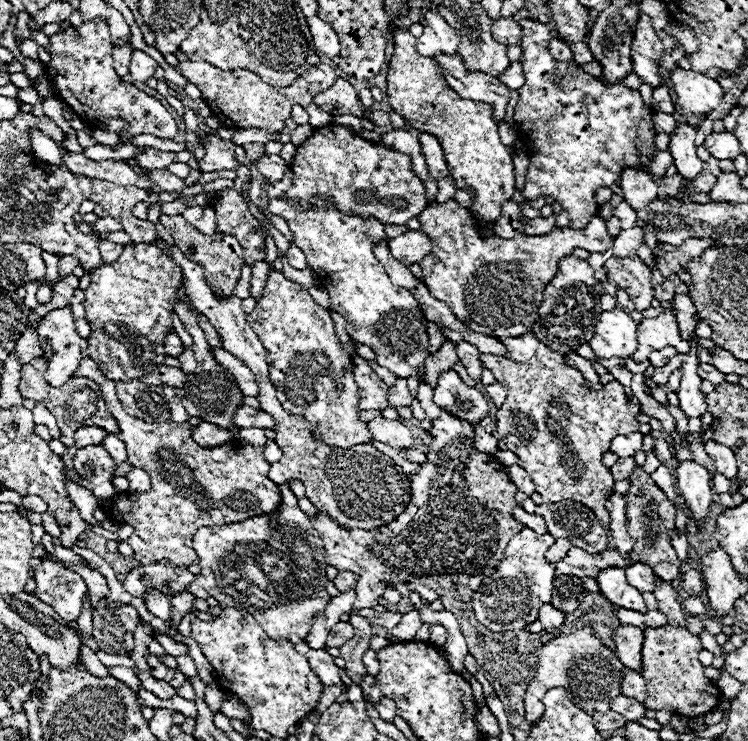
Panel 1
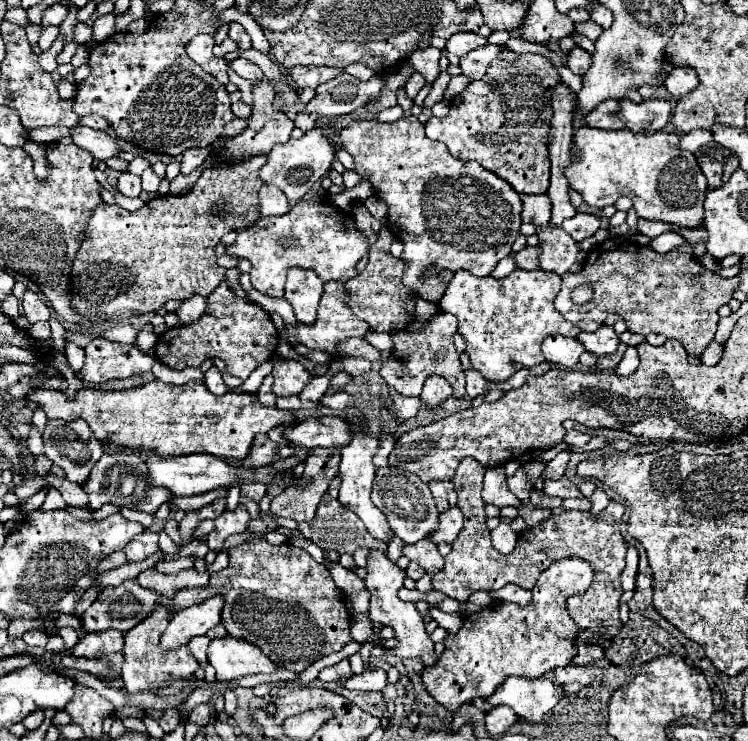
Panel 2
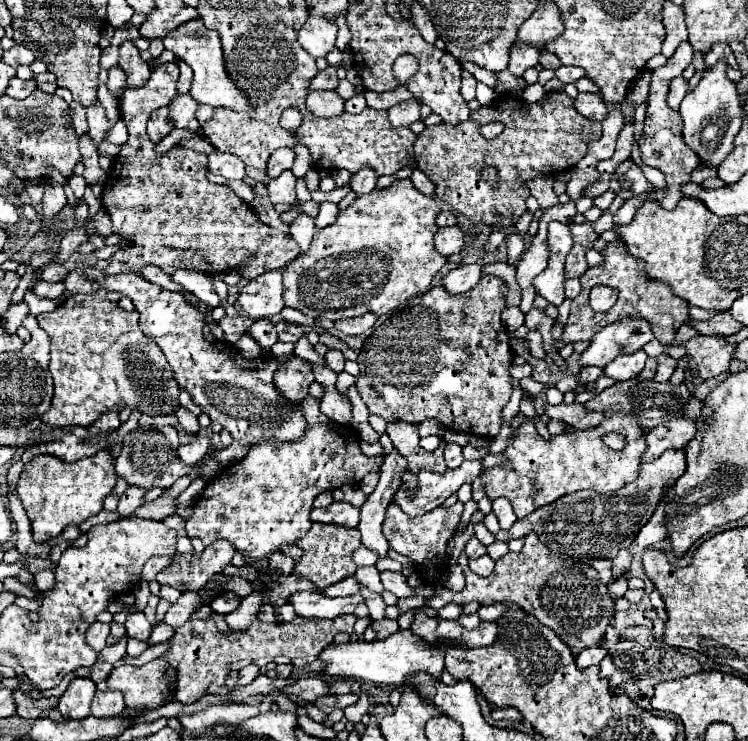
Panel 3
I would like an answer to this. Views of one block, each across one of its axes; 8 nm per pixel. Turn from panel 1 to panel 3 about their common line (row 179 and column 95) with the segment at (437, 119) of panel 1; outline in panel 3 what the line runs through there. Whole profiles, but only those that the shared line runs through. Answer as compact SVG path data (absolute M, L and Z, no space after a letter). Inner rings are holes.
M98 450L94 456L78 462L64 462L50 454L34 456L24 466L18 482L18 496L32 522L32 534L36 542L46 542L50 536L58 536L68 524L82 524L86 518L102 510L104 498L116 486L114 456L110 450Z

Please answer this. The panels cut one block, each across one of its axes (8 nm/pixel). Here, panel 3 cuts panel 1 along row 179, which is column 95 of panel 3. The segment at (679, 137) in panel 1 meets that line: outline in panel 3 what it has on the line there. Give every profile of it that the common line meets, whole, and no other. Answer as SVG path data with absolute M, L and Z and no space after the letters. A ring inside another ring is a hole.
M74 678L68 686L68 690L60 696L58 710L62 716L68 716L70 720L80 720L88 716L88 706L96 694L96 684L90 678Z

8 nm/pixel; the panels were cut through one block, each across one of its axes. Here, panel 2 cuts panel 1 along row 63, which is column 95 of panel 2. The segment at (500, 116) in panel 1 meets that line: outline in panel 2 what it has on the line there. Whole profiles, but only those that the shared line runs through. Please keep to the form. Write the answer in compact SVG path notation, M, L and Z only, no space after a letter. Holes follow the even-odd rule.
M76 418L70 422L49 420L42 438L44 438L44 456L48 456L48 460L52 460L56 466L64 468L66 478L78 484L82 484L84 478L88 478L92 466L104 454L104 450L100 450L102 444L98 442L98 438L92 434L90 426L82 418Z

